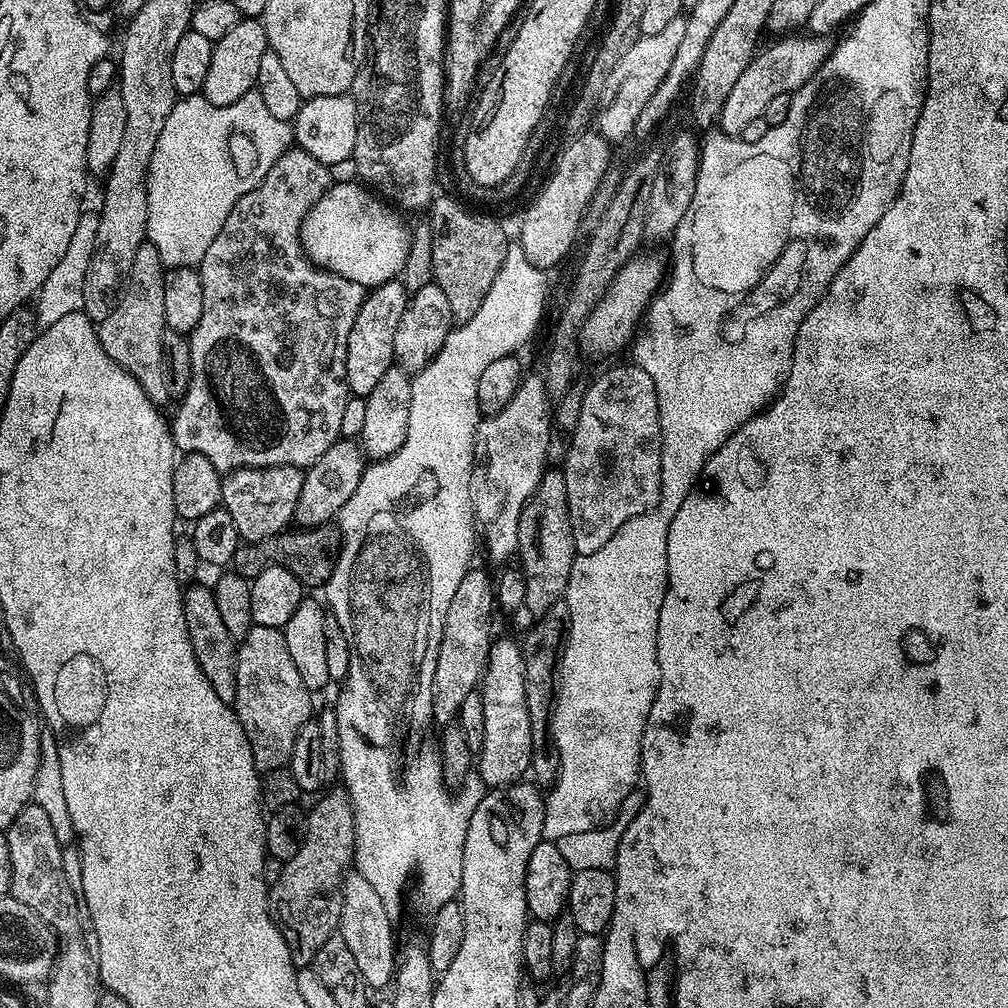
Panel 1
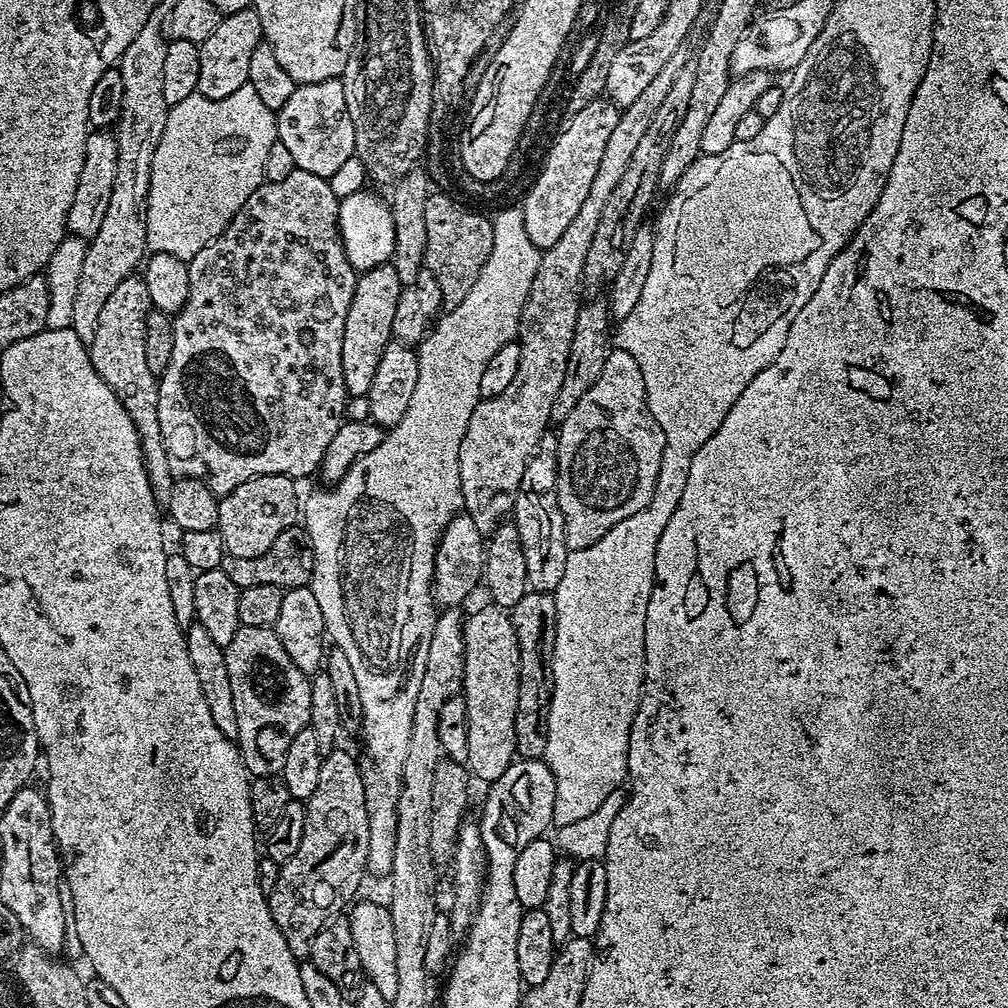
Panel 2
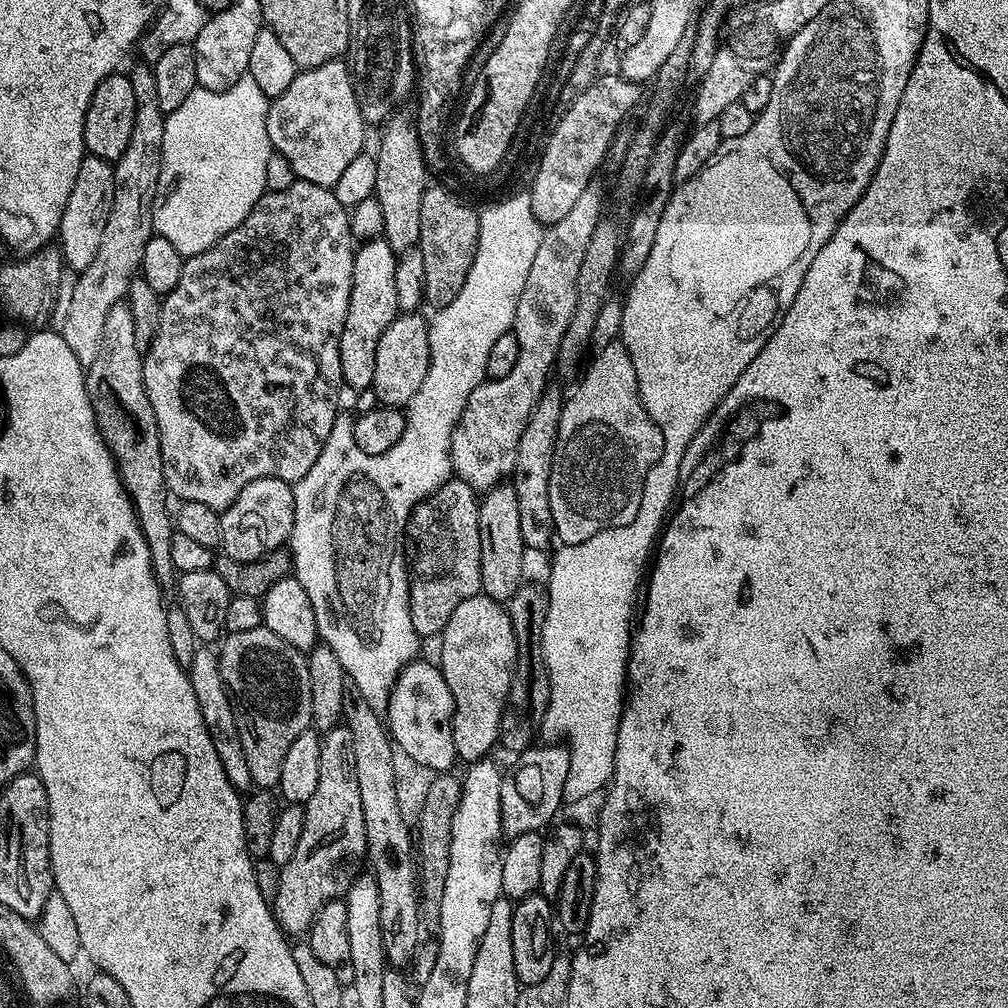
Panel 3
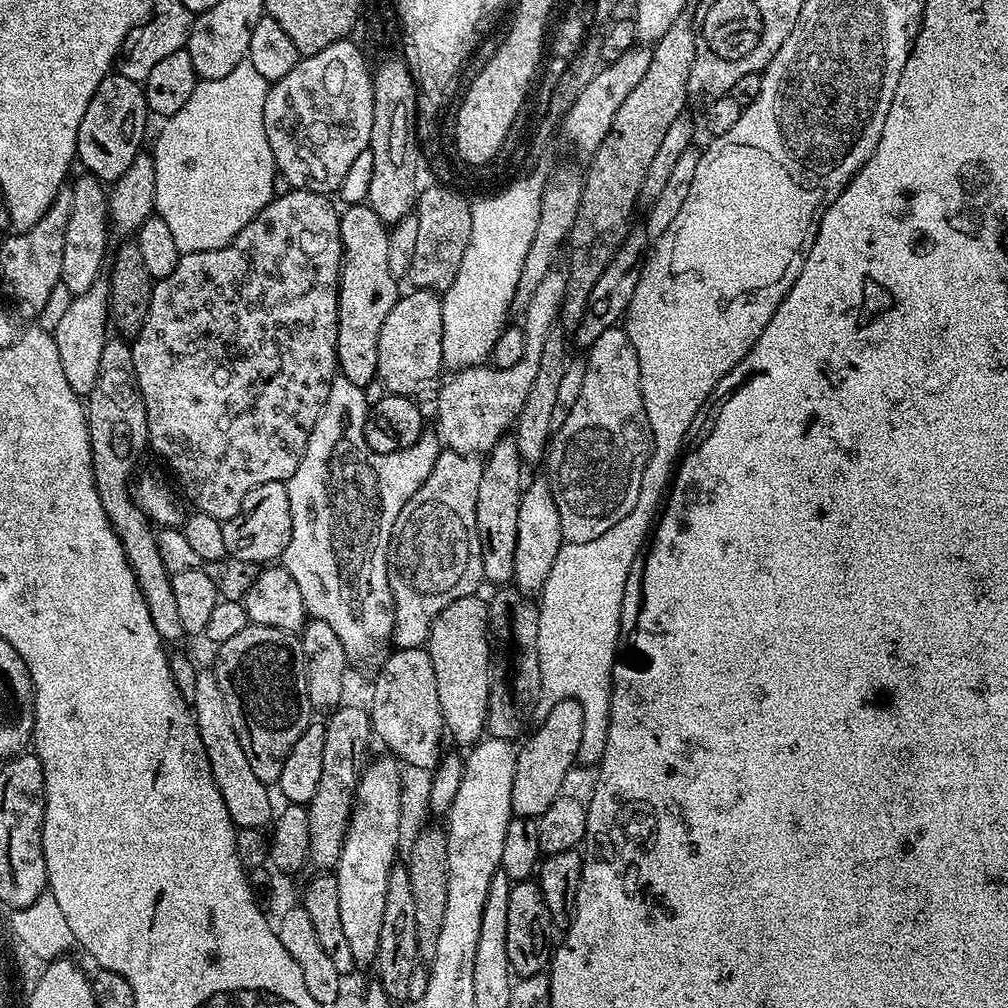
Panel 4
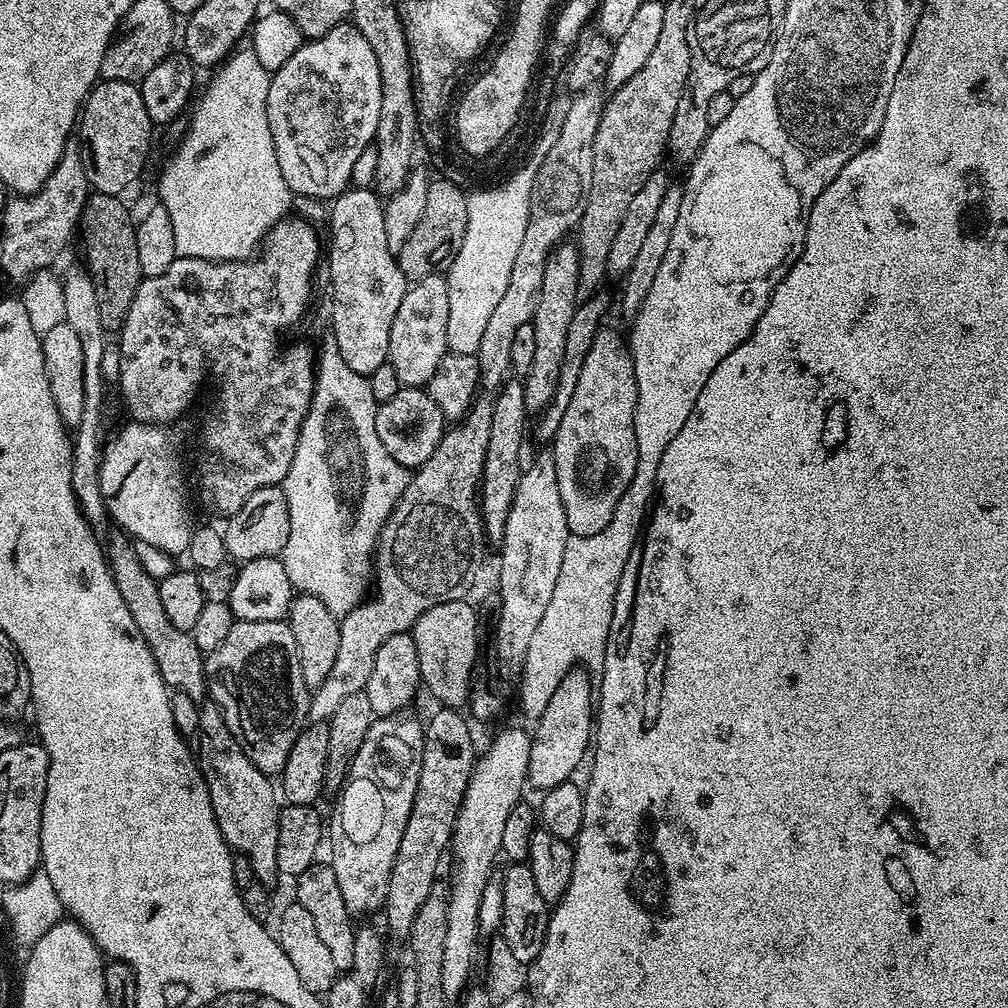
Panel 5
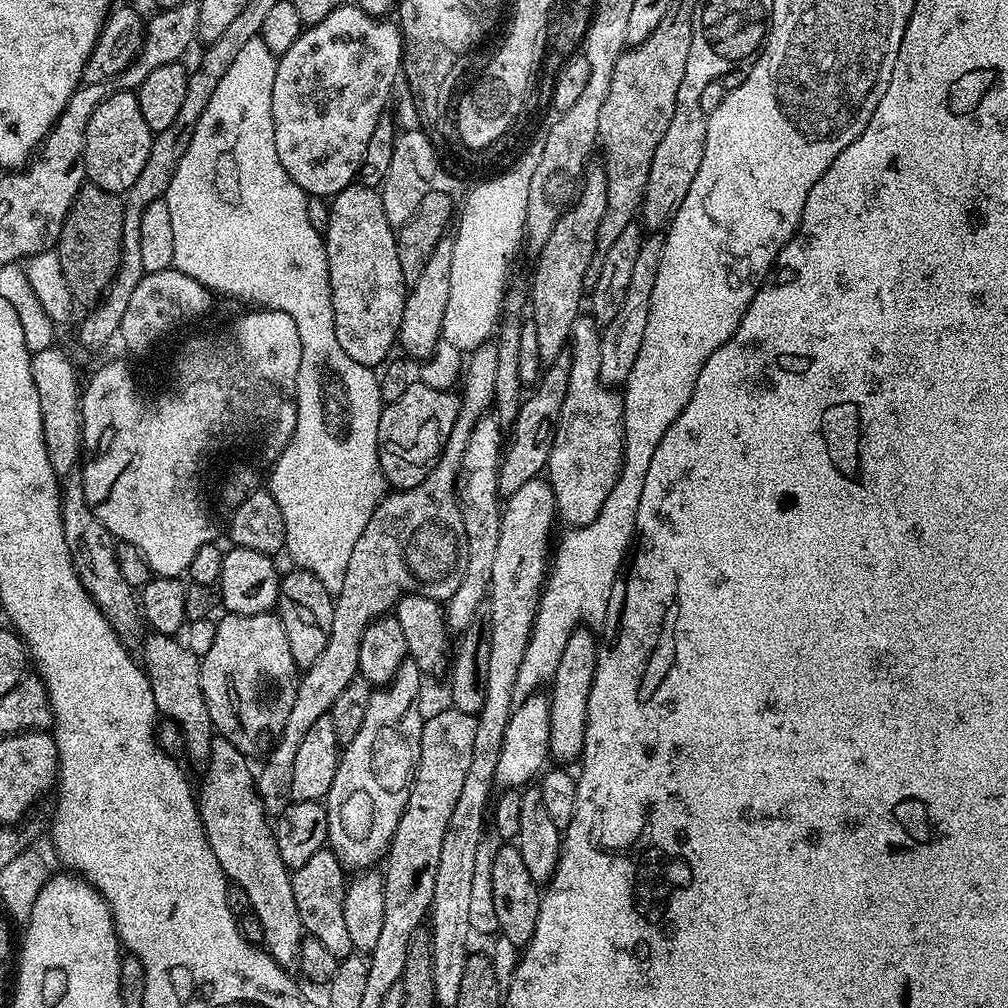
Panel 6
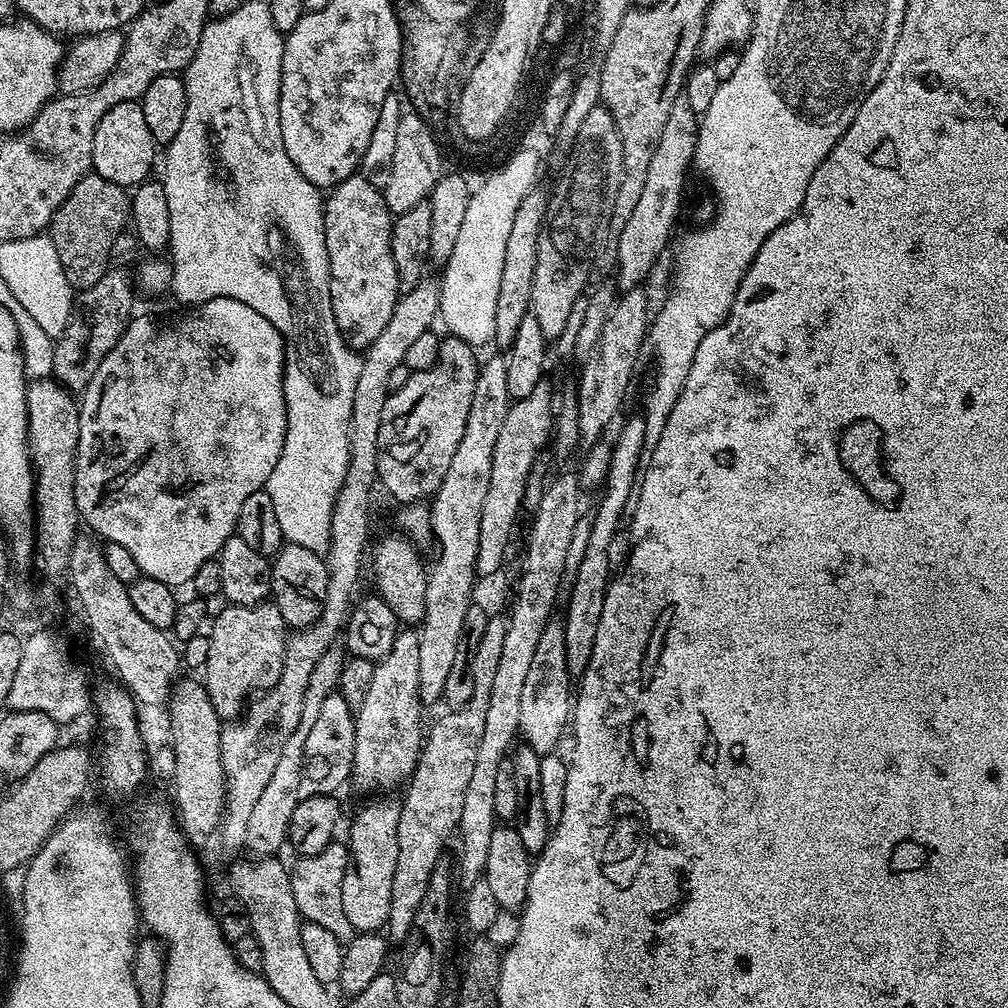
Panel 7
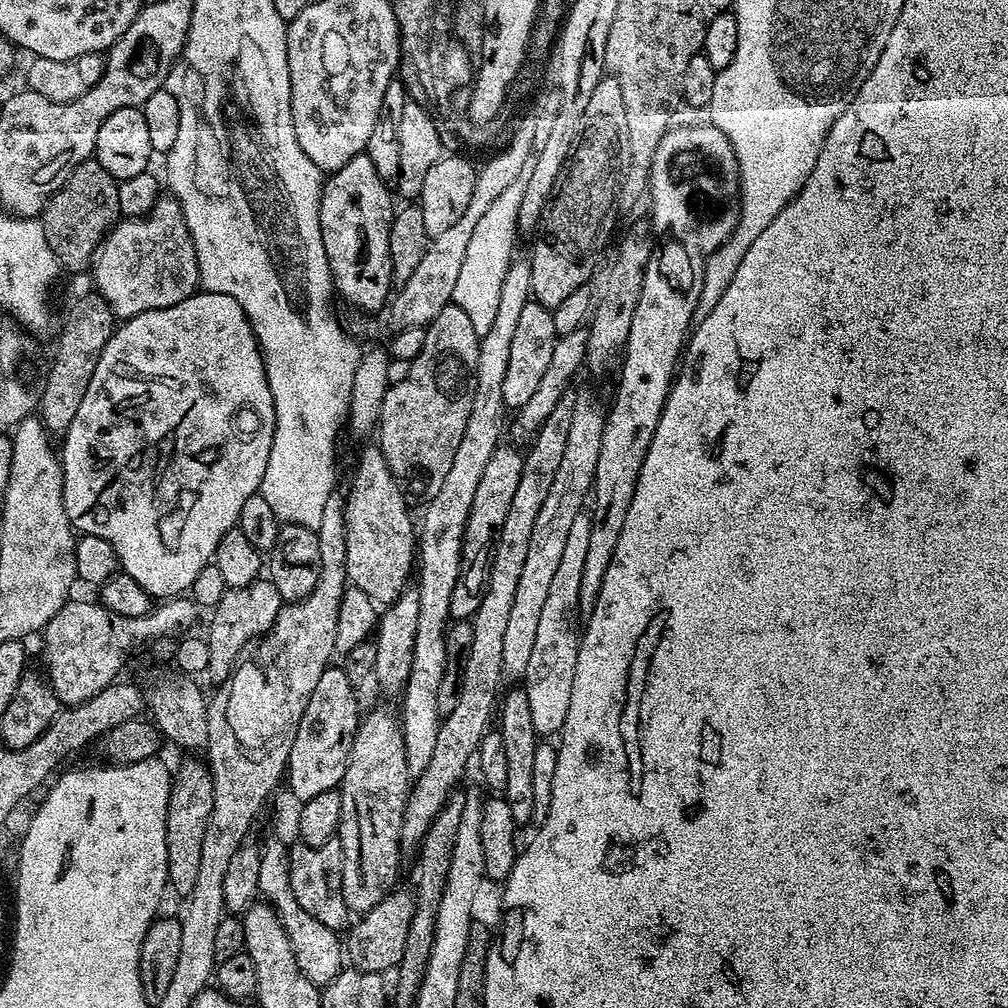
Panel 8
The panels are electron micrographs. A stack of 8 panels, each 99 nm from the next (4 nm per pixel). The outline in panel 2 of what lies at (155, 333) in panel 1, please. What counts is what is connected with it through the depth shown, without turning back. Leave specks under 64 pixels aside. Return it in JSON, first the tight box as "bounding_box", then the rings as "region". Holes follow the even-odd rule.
{"bounding_box":[88,274,174,506],"region":[[[133,274],[122,282],[118,282],[114,294],[110,294],[110,298],[106,298],[106,303],[102,306],[102,314],[98,314],[98,330],[94,330],[94,338],[88,345],[88,353],[92,359],[94,370],[98,370],[98,374],[106,382],[106,386],[110,386],[110,390],[114,390],[114,394],[122,402],[122,406],[126,406],[126,410],[138,430],[146,474],[150,478],[150,486],[154,490],[156,503],[167,506],[170,502],[170,490],[174,477],[170,470],[168,451],[162,438],[162,426],[158,426],[158,376],[155,371],[152,373],[153,365],[146,358],[146,318],[153,310],[150,302],[150,290],[146,290],[143,275]]]}

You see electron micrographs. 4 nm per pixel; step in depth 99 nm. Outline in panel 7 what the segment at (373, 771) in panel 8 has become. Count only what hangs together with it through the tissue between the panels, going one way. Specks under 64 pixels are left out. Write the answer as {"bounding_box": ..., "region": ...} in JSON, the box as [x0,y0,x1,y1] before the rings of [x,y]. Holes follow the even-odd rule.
{"bounding_box":[342,795,400,933],"region":[[[381,795],[373,804],[364,804],[356,812],[348,828],[348,869],[342,878],[342,911],[353,933],[380,932],[390,914],[390,894],[394,886],[394,870],[398,867],[398,818],[400,800]]]}

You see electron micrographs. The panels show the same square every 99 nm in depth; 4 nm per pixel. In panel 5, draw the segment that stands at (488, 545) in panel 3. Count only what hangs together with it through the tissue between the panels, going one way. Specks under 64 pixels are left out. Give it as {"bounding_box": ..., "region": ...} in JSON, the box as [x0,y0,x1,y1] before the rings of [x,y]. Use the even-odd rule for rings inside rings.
{"bounding_box":[478,378,530,546],"region":[[[508,378],[500,385],[492,402],[490,414],[490,442],[486,445],[486,458],[480,475],[478,503],[487,543],[499,546],[506,534],[506,518],[514,502],[514,490],[520,481],[522,463],[520,451],[524,448],[524,431],[530,428],[530,413],[526,410],[524,386],[519,379]]]}

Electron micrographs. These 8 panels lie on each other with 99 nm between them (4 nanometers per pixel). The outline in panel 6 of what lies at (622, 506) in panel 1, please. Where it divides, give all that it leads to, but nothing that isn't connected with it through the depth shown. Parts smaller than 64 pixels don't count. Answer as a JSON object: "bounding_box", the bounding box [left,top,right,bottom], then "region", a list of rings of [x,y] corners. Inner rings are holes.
{"bounding_box":[546,314,624,528],"region":[[[581,314],[572,327],[570,388],[566,390],[566,402],[562,402],[562,414],[558,418],[558,430],[554,434],[554,446],[546,469],[546,479],[554,490],[559,519],[574,528],[584,528],[598,518],[598,510],[602,510],[602,502],[606,502],[610,490],[614,490],[614,482],[618,482],[620,468],[624,465],[624,397],[615,387],[605,386],[600,379],[600,333],[596,321],[588,314]]]}

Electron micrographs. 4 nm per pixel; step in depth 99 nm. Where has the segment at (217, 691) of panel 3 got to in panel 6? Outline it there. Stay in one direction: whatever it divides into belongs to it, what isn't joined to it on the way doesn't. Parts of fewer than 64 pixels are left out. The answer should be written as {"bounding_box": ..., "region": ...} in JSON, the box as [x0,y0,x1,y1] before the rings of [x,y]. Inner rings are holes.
{"bounding_box":[198,738,306,969],"region":[[[223,738],[213,739],[206,761],[208,769],[204,772],[204,781],[198,784],[200,817],[210,848],[214,850],[214,856],[218,858],[225,876],[231,883],[246,890],[247,907],[258,914],[262,922],[263,947],[283,968],[291,969],[300,959],[300,943],[304,941],[306,933],[298,918],[298,906],[294,906],[292,872],[282,862],[282,854],[278,854],[278,842],[273,825],[270,823],[270,813],[264,807],[260,791],[256,788],[254,768],[248,764],[251,764],[249,757],[245,756],[242,750],[238,750],[234,742]]]}

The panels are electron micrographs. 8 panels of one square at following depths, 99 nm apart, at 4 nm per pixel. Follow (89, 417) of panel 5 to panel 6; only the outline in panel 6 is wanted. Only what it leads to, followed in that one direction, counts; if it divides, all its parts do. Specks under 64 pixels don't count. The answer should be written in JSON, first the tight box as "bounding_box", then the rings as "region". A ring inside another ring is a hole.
{"bounding_box":[60,471,142,641],"region":[[[83,471],[69,472],[63,481],[60,513],[64,523],[66,546],[72,555],[76,573],[80,575],[82,586],[92,595],[92,600],[102,610],[102,614],[108,619],[112,629],[120,635],[121,640],[139,641],[142,636],[142,613],[138,592],[130,586],[130,582],[126,582],[126,578],[122,578],[122,570],[118,570],[118,541],[110,534],[110,530],[106,530],[106,526],[102,526],[102,522],[96,517],[95,507],[89,504],[84,493]]]}

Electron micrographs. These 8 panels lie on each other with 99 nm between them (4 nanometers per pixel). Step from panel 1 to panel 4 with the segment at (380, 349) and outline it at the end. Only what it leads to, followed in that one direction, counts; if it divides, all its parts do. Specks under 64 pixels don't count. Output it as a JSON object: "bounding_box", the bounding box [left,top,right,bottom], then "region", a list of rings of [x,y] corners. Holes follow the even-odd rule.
{"bounding_box":[336,203,398,389],"region":[[[367,203],[349,204],[340,212],[344,265],[340,268],[336,363],[339,375],[362,389],[367,389],[368,383],[376,380],[378,334],[382,330],[382,322],[386,322],[386,314],[394,310],[394,302],[398,298],[398,278],[390,274],[389,231],[389,225],[384,224]]]}

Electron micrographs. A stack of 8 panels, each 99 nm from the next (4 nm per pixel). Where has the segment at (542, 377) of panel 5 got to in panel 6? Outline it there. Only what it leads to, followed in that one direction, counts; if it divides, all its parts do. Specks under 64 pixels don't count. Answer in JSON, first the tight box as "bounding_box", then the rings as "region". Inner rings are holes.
{"bounding_box":[530,162,606,366],"region":[[[592,162],[584,170],[579,193],[562,218],[550,230],[546,246],[535,257],[536,269],[532,272],[530,287],[530,319],[538,326],[538,350],[540,363],[547,366],[558,354],[569,347],[574,322],[582,314],[580,299],[586,296],[582,278],[586,278],[586,266],[596,253],[598,226],[606,214],[606,174],[603,163]]]}

